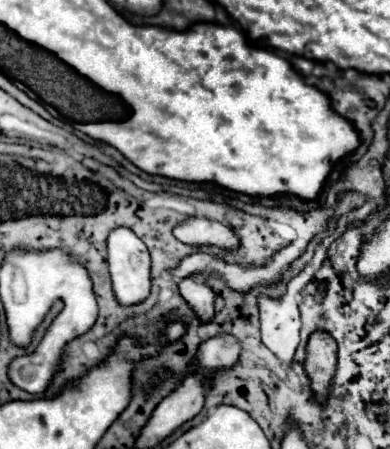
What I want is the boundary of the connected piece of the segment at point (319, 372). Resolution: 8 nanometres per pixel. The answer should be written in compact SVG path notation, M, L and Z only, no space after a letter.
M314 332L306 346L306 374L318 398L326 398L336 374L336 342L326 332Z

